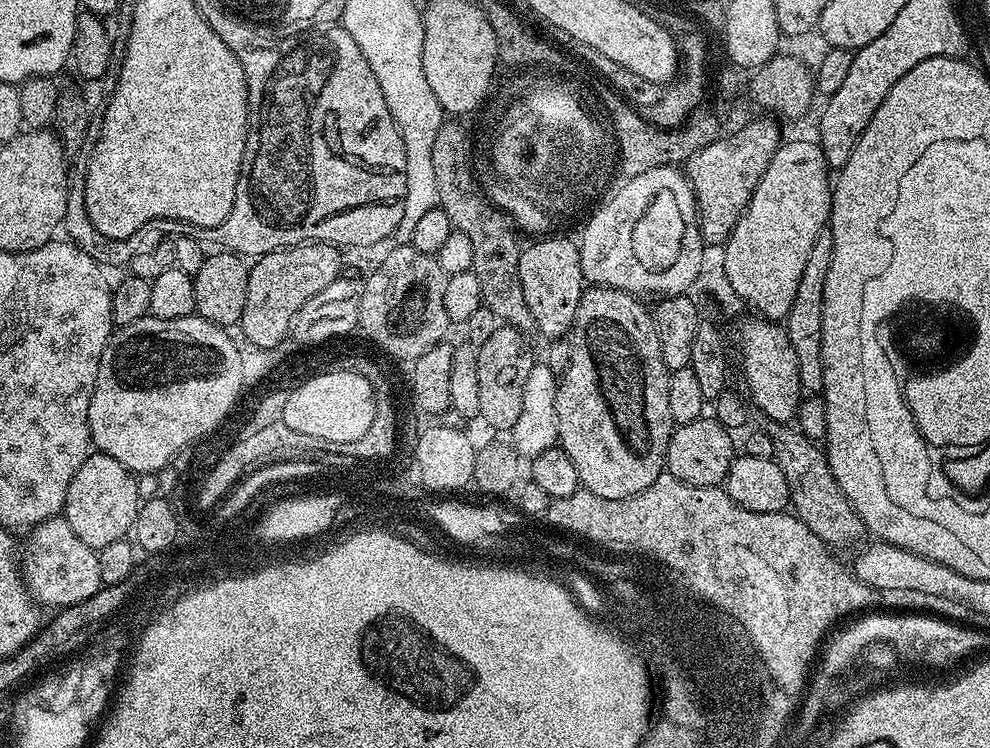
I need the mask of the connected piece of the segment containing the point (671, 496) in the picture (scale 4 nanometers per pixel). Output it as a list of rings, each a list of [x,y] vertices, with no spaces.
[[[666,470],[646,490],[625,500],[607,500],[587,492],[581,486],[574,494],[551,499],[546,520],[556,528],[565,528],[566,533],[589,545],[609,548],[612,551],[609,553],[641,552],[644,556],[655,556],[660,564],[666,560],[669,564],[675,564],[704,596],[741,617],[772,672],[779,677],[780,683],[787,686],[800,684],[812,647],[820,648],[821,640],[829,631],[845,618],[868,610],[866,608],[878,599],[876,589],[859,580],[849,569],[847,572],[831,556],[833,553],[828,545],[819,540],[791,511],[746,510],[731,500],[723,487],[690,486]]]

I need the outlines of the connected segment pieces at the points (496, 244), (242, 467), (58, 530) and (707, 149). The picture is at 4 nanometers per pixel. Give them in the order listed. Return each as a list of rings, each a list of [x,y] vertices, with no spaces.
[[[448,118],[434,140],[434,179],[440,199],[438,207],[446,210],[453,229],[466,234],[474,246],[472,273],[482,286],[483,307],[494,310],[497,318],[507,327],[528,334],[536,328],[536,323],[518,278],[518,258],[522,251],[522,244],[516,241],[518,229],[507,212],[492,204],[486,193],[475,190],[474,179],[466,178],[464,167],[468,164],[468,158],[473,157],[473,151],[465,140],[466,135],[461,121]]]
[[[384,399],[384,408],[376,406],[376,417],[370,426],[370,430],[366,430],[366,434],[362,434],[362,438],[358,438],[358,442],[326,442],[322,438],[310,438],[310,434],[301,434],[299,430],[290,430],[283,422],[283,419],[273,419],[272,425],[264,428],[262,432],[252,435],[252,440],[244,440],[244,444],[237,444],[236,448],[232,448],[228,455],[220,460],[220,465],[208,476],[207,484],[204,484],[204,505],[213,504],[217,497],[221,496],[225,488],[232,484],[234,480],[243,480],[254,470],[265,468],[271,464],[279,464],[285,460],[303,460],[305,458],[319,457],[326,450],[351,452],[352,455],[362,456],[379,456],[379,454],[388,452],[390,442],[394,440],[394,436],[398,433],[396,424],[396,412],[393,399]]]
[[[63,515],[43,520],[31,532],[28,553],[22,556],[22,572],[26,577],[28,591],[37,604],[49,604],[52,610],[59,610],[90,598],[101,588],[97,549],[86,546],[86,542],[82,542],[82,538],[70,530],[70,522],[66,522]]]
[[[775,119],[752,120],[744,124],[732,137],[710,142],[698,150],[686,162],[686,175],[696,196],[696,214],[700,222],[700,233],[705,245],[722,246],[730,238],[738,218],[746,210],[770,158],[780,149],[782,135]]]

